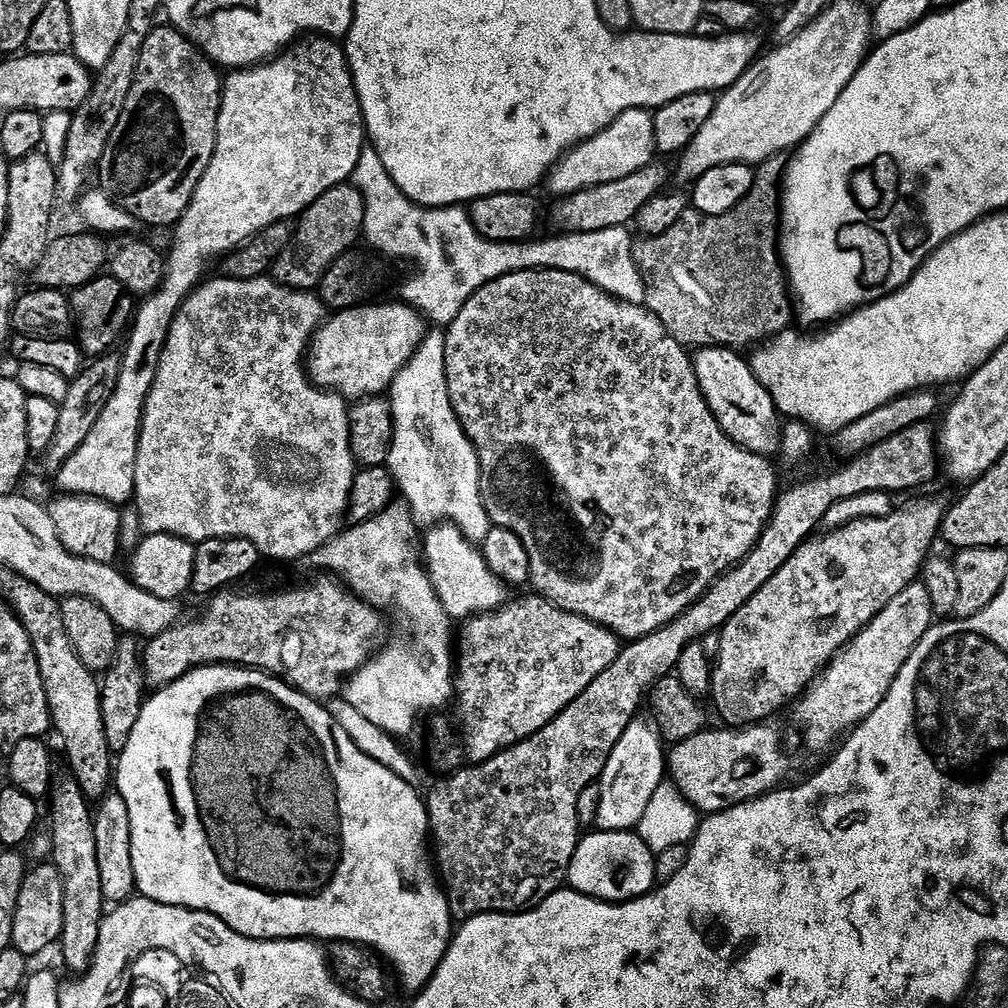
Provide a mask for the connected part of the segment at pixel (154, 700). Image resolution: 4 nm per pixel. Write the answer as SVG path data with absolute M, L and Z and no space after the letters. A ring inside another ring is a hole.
M205 666L203 668L196 668L193 672L187 672L181 680L176 680L173 684L168 684L162 689L153 691L142 704L141 713L138 714L138 720L134 723L134 728L129 734L129 741L126 742L125 749L122 750L118 759L115 761L114 788L126 802L126 810L130 814L132 861L134 862L134 874L136 875L136 892L146 900L162 902L170 906L178 906L179 908L192 908L196 912L208 912L212 916L217 916L219 920L225 920L228 925L232 927L233 931L254 940L315 938L320 942L325 942L324 940L336 940L332 942L351 942L357 946L367 946L377 953L380 951L381 954L396 967L396 972L400 975L400 980L404 983L406 991L412 992L411 994L423 992L424 989L427 988L428 983L431 982L433 976L435 976L438 966L442 962L445 952L448 951L449 943L454 935L454 917L451 910L448 909L448 898L445 896L441 881L438 879L437 869L430 863L430 829L428 827L428 805L425 797L421 795L421 793L419 796L418 793L412 792L411 786L407 784L409 781L405 779L405 777L390 771L386 766L382 766L376 760L367 758L356 758L360 760L343 760L343 758L340 757L340 744L336 741L338 732L337 729L333 727L334 717L332 713L328 711L327 707L325 707L321 701L311 700L305 692L300 692L297 688L293 687L291 690L286 690L286 696L290 694L290 698L288 698L288 702L286 702L286 700L282 700L282 686L280 692L276 692L276 694L274 694L272 690L266 690L266 688L260 688L260 686L246 686L246 688L240 688L240 690L226 690L226 692L220 692L220 690L224 690L224 688L228 688L228 684L226 684L226 682L212 682L212 672ZM202 704L206 704L206 716L220 716L220 722L218 722L218 724L206 724L206 740L172 740L172 736L174 736L172 732L178 730L178 728L176 728L178 722L180 722L180 720L190 720L190 724L192 724L194 718L196 718L196 712L198 712L198 708L200 708ZM172 760L196 760L196 778L192 778L192 786L198 788L198 796L200 796L200 804L202 804L202 806L200 806L200 816L196 814L192 800L182 804L182 802L178 802L176 798L172 798L174 768L176 768Z

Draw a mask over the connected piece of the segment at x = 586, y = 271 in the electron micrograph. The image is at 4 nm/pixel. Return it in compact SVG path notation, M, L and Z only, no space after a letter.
M623 227L567 233L567 238L572 242L572 256L564 256L564 264L556 264L553 269L573 272L586 278L603 292L609 292L611 296L617 296L631 304L643 305L648 298L648 286L636 265L634 239L628 231L627 227Z

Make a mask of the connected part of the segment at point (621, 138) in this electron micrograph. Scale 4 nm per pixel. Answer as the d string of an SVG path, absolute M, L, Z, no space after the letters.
M631 108L620 115L606 130L594 138L584 140L568 149L555 168L548 173L546 185L557 198L573 196L588 188L597 188L606 182L618 182L618 178L630 178L638 170L647 168L657 159L656 121L646 108Z

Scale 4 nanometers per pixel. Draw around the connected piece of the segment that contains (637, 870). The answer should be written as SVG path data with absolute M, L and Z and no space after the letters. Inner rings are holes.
M592 830L589 836L587 833L576 845L572 861L568 864L566 880L571 891L580 892L583 896L593 896L595 900L605 902L639 900L640 897L647 896L649 892L653 891L654 885L657 883L655 859L657 860L657 857L652 849L646 846L646 842L635 831L601 832Z

